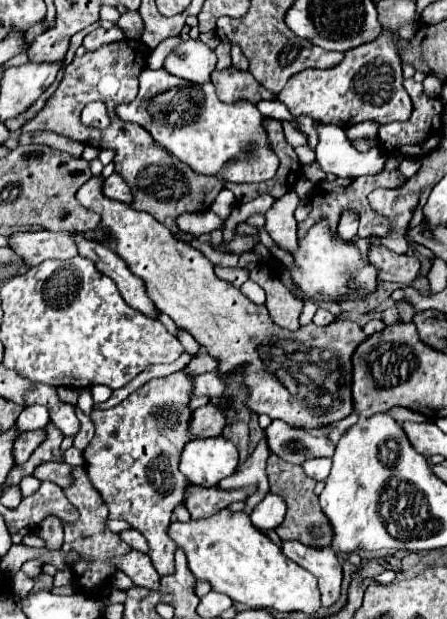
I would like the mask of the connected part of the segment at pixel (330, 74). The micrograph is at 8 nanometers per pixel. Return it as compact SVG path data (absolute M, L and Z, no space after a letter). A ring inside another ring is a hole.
M382 32L380 38L348 50L344 60L334 68L308 68L294 74L280 90L278 98L288 106L290 114L294 116L304 114L318 124L336 124L342 128L364 120L388 124L392 120L406 120L412 114L410 96L402 86L400 56L396 52L390 32Z

